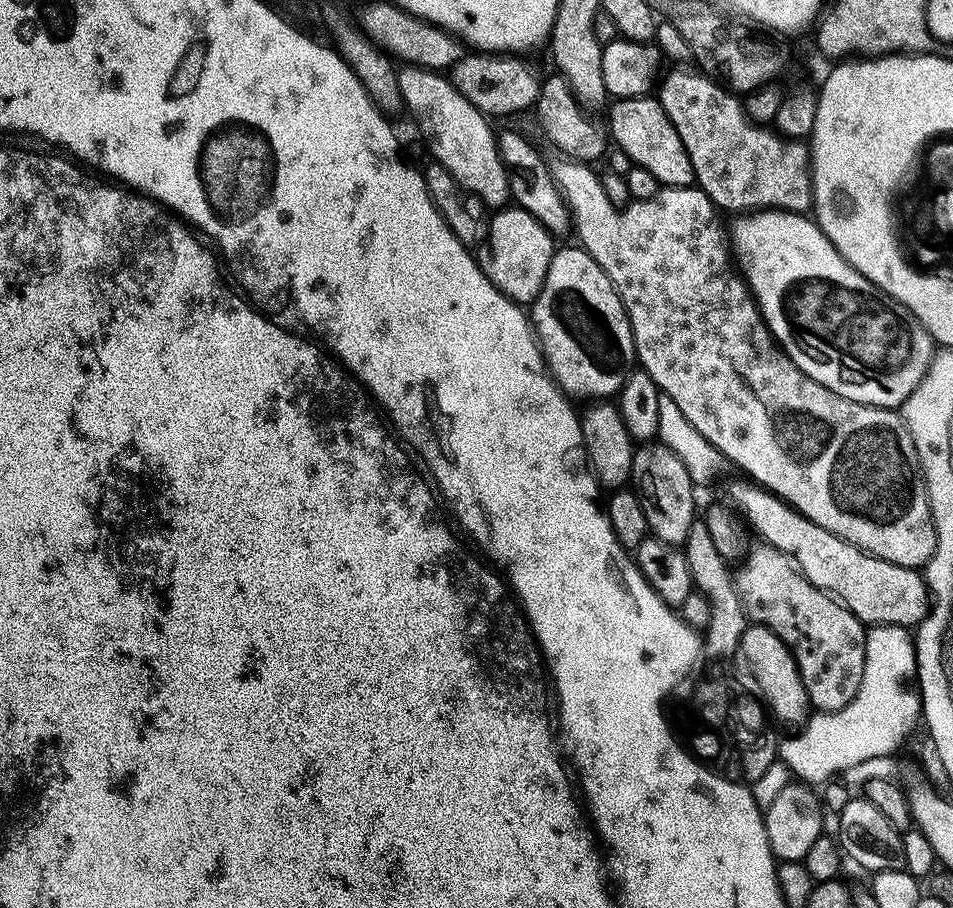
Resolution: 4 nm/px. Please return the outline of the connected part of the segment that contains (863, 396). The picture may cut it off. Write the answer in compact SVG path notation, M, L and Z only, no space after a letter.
M765 210L751 214L740 214L730 224L730 251L734 257L734 263L752 289L752 296L760 308L760 317L764 320L764 326L769 329L772 339L783 349L785 355L790 357L798 372L805 372L810 379L826 386L834 394L840 395L847 400L853 400L859 404L869 404L875 408L899 409L910 398L910 394L924 381L924 375L932 364L934 355L934 341L930 333L924 329L922 322L906 306L902 306L892 296L888 296L876 284L871 284L865 276L858 274L842 254L826 238L826 234L816 225L815 219L798 212L782 212L779 210Z

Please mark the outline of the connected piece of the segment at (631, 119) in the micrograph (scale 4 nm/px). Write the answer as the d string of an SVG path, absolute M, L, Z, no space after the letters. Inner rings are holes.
M648 94L617 99L607 112L606 128L615 147L617 144L632 159L631 163L635 167L650 170L650 174L654 174L654 178L658 178L664 186L687 188L693 183L686 146L682 146L682 138L678 138L678 130L674 130L670 118L666 118L666 110L662 110L659 99Z

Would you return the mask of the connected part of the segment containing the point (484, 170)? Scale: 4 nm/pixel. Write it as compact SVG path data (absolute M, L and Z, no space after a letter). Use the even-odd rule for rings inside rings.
M404 66L396 73L398 86L402 90L407 111L412 111L412 116L416 119L416 124L420 127L420 132L424 135L424 140L428 143L428 148L432 151L431 159L440 164L454 178L466 192L471 192L477 196L482 203L492 210L499 210L509 203L510 193L508 191L508 172L504 168L504 163L500 157L500 145L497 133L492 133L489 117L478 111L468 99L460 93L460 89L452 85L451 79L447 75L436 70L417 68L415 66Z

